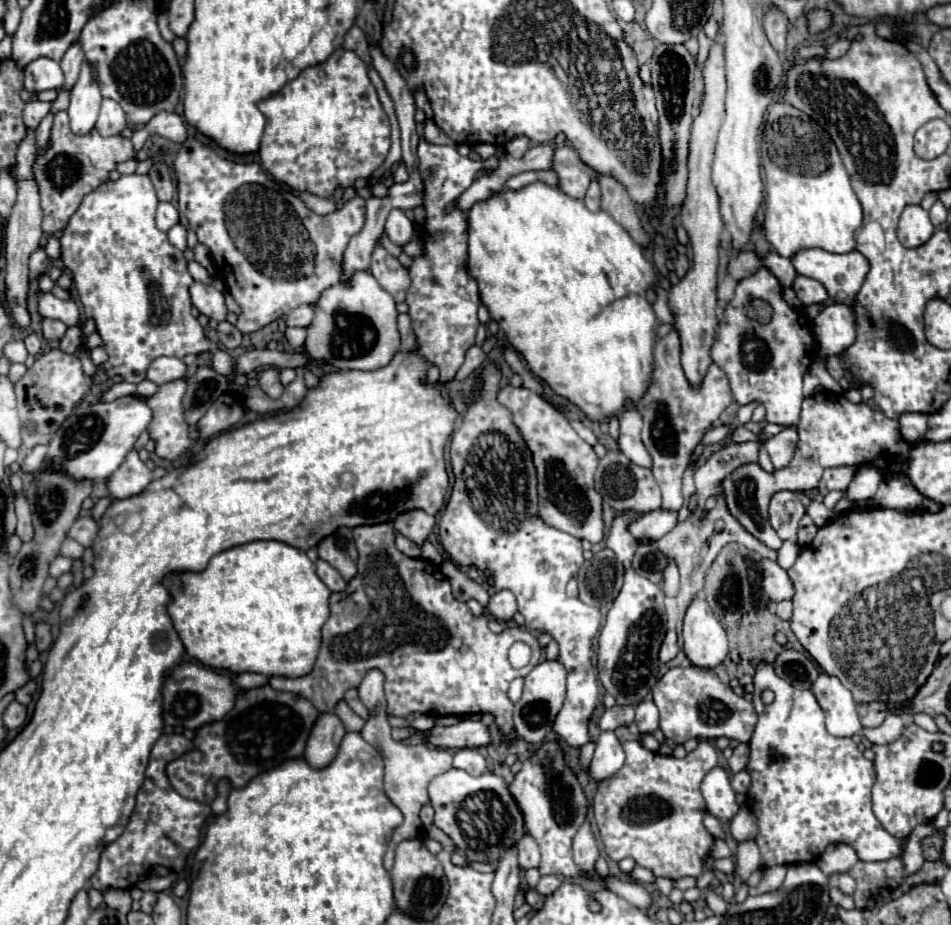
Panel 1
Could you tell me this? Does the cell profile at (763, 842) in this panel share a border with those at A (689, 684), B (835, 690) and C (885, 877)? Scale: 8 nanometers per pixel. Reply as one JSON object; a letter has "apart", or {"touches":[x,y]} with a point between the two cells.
{"A":{"touches":[755,723]},"B":{"touches":[824,718]},"C":{"touches":[880,861]}}

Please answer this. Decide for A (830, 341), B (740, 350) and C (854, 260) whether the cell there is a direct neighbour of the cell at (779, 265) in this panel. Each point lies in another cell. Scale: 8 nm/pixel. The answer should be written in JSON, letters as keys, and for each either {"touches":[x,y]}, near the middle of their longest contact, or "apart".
{"A":"apart","B":{"touches":[774,275]},"C":{"touches":[794,266]}}

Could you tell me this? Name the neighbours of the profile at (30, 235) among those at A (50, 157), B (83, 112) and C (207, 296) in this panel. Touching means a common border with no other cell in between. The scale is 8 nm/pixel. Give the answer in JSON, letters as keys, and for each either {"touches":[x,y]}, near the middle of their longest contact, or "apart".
{"A":{"touches":[39,194]},"B":"apart","C":"apart"}

